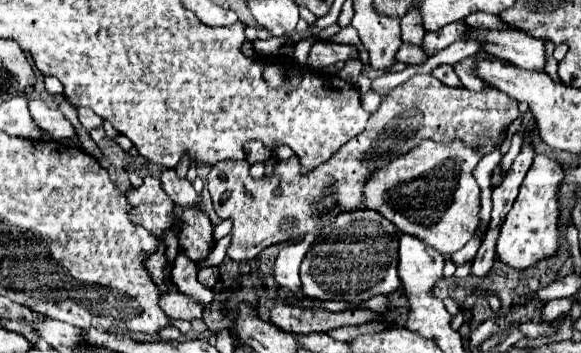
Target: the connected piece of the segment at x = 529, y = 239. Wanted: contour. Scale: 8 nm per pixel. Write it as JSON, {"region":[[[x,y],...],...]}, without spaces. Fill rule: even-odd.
{"region":[[[536,154],[534,164],[530,166],[518,198],[514,200],[512,210],[506,214],[500,234],[496,240],[496,258],[516,270],[532,268],[536,262],[556,256],[560,248],[560,236],[558,236],[558,216],[560,216],[560,204],[558,204],[558,190],[564,182],[564,170],[558,158]]]}

